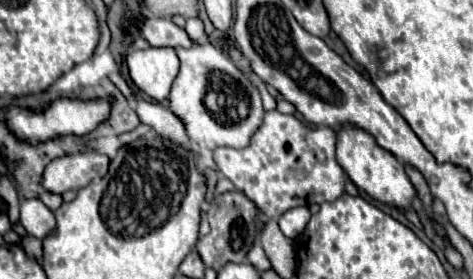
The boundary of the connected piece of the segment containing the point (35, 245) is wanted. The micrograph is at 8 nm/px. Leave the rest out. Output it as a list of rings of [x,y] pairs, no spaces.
[[[27,234],[27,236],[21,240],[21,246],[23,246],[23,250],[25,250],[29,256],[33,256],[35,260],[39,260],[39,254],[43,254],[43,244],[41,244],[41,240],[35,238],[35,236],[31,236],[31,234]]]

